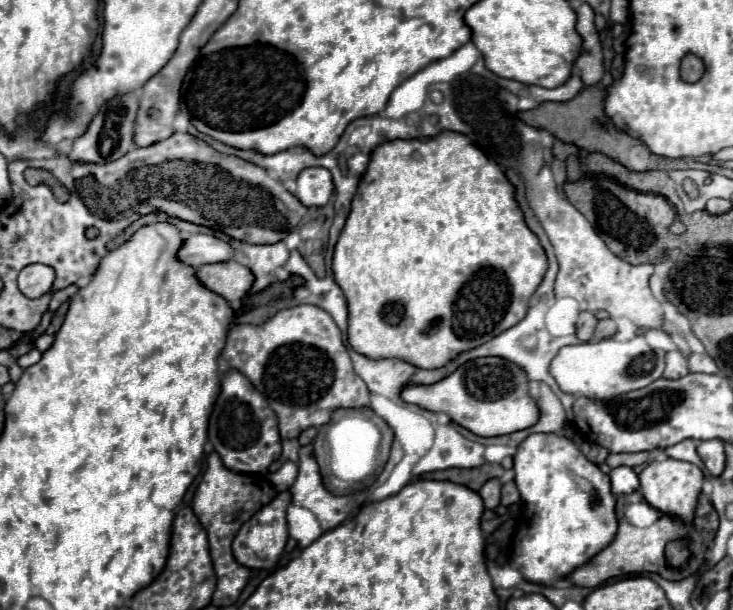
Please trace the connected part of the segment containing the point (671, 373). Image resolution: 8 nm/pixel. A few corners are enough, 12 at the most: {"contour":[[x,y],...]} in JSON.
{"contour":[[668,352],[664,378],[688,374],[688,360],[680,352]]}

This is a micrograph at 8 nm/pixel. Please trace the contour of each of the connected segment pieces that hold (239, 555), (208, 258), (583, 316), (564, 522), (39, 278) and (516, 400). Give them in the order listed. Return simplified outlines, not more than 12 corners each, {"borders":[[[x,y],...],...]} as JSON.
{"borders":[[[284,490],[238,530],[232,552],[250,570],[278,564],[288,540]],[[186,234],[176,256],[192,268],[230,260],[210,234]],[[580,312],[576,336],[590,342],[596,318],[592,312]],[[572,440],[514,454],[510,566],[562,580],[618,530],[610,478]],[[30,264],[18,276],[24,296],[48,292],[55,272],[44,264]],[[504,358],[462,364],[402,400],[476,436],[540,418],[526,372]]]}

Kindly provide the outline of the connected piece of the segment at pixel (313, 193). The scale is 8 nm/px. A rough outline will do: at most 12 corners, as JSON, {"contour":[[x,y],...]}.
{"contour":[[304,168],[296,198],[304,206],[324,206],[334,192],[326,168]]}

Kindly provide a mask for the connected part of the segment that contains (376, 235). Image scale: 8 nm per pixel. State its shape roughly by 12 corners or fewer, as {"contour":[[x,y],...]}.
{"contour":[[470,138],[380,144],[332,258],[348,342],[436,370],[548,268]]}

